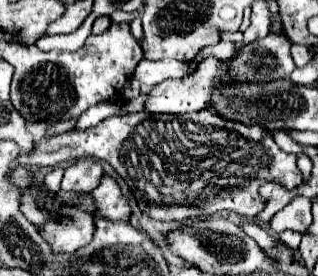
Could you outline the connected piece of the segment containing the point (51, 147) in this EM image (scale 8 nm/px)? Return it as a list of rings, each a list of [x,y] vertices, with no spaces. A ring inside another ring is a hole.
[[[148,111],[138,113],[118,113],[88,131],[68,131],[64,135],[44,137],[36,143],[30,157],[20,155],[18,163],[36,167],[54,167],[60,163],[70,163],[82,157],[96,157],[110,163],[116,173],[128,183],[134,193],[138,207],[156,221],[186,221],[186,219],[208,219],[220,209],[234,211],[244,217],[254,217],[265,207],[265,200],[258,195],[264,181],[278,181],[288,189],[302,183],[302,171],[296,164],[296,155],[276,149],[276,145],[266,137],[266,131],[258,125],[238,125],[238,121],[226,121],[214,111],[200,111],[196,115],[156,115]]]

